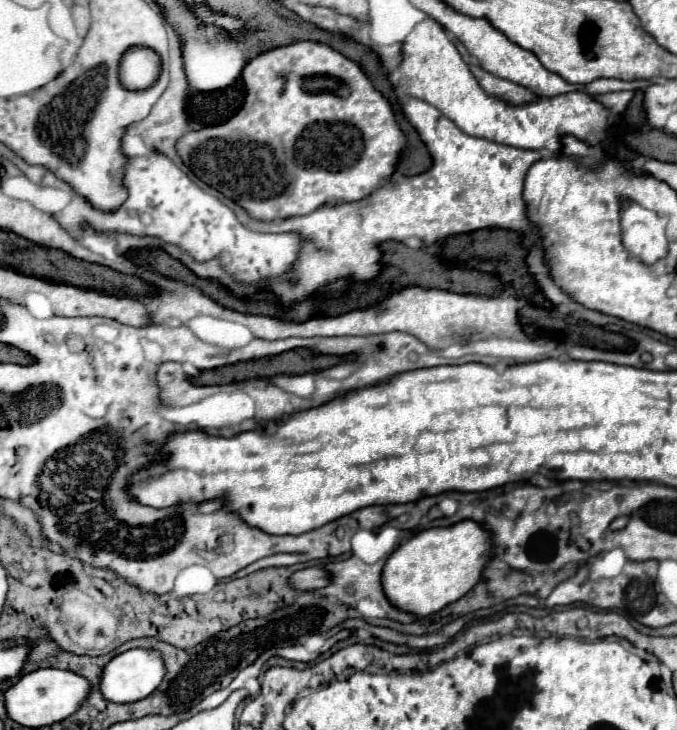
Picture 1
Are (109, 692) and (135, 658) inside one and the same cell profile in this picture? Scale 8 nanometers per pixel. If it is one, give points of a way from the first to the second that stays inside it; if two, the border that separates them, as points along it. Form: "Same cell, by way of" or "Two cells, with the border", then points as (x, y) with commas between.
Same cell, by way of (134, 682)

